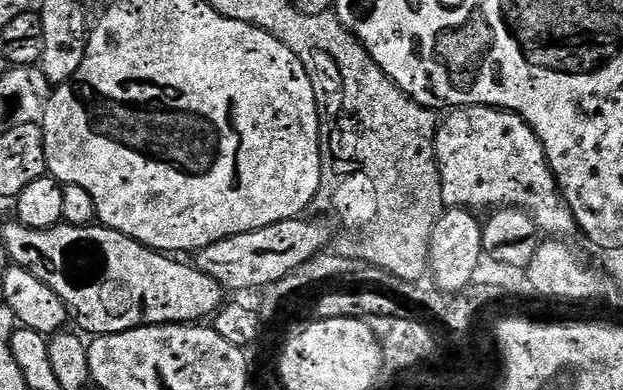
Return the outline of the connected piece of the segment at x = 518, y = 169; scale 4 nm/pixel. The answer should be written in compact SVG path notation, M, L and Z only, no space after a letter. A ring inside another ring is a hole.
M473 104L452 108L448 117L439 121L436 129L436 165L442 182L442 198L445 209L464 208L479 210L488 208L523 208L534 218L537 229L548 238L572 238L577 235L576 219L564 200L556 175L548 164L543 142L534 130L518 114L505 108L487 108Z

